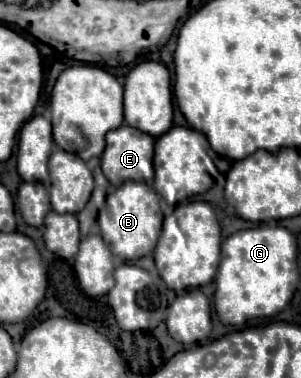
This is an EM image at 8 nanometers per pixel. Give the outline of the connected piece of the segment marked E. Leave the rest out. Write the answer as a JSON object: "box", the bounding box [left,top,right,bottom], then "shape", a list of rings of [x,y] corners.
{"box":[102,126,154,186],"shape":[[[120,126],[106,134],[102,172],[112,186],[126,180],[152,182],[154,138],[132,126]]]}

